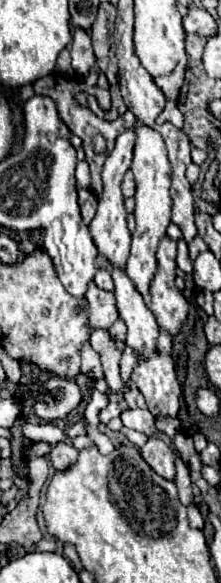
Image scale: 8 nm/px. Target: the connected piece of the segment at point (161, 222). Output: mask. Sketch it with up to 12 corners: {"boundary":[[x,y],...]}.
{"boundary":[[137,126],[127,276],[147,298],[171,222],[163,138]]}

